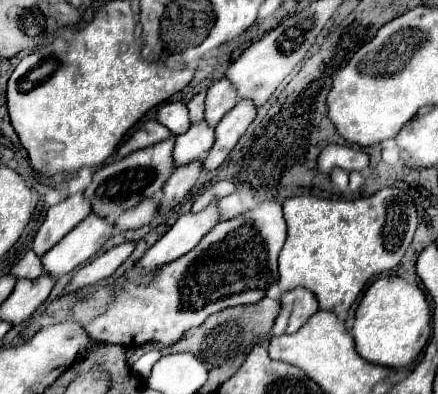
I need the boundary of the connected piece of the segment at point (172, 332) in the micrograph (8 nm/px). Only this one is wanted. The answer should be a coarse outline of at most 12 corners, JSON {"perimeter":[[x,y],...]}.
{"perimeter":[[278,201],[222,221],[92,319],[98,343],[174,345],[278,283]]}

